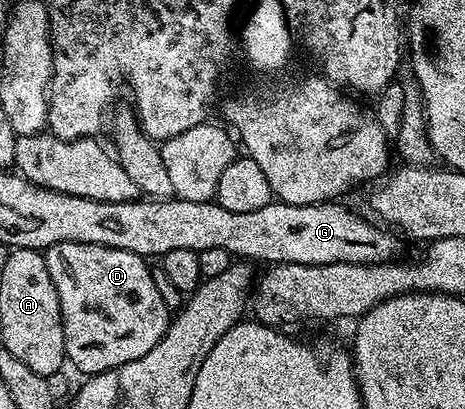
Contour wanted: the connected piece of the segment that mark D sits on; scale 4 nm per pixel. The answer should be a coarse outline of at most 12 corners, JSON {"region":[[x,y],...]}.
{"region":[[85,242],[45,250],[67,359],[87,376],[171,325],[152,265]]}

